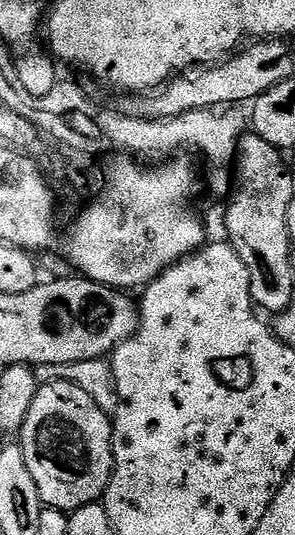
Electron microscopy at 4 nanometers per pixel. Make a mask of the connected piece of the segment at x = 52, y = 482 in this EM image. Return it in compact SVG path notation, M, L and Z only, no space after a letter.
M62 380L41 384L35 394L35 402L31 402L27 422L23 422L21 427L19 443L27 462L27 470L31 470L31 478L35 478L37 493L44 507L57 508L60 512L71 514L75 509L104 497L114 466L113 422L110 413L99 410L91 394L79 390L79 386Z

